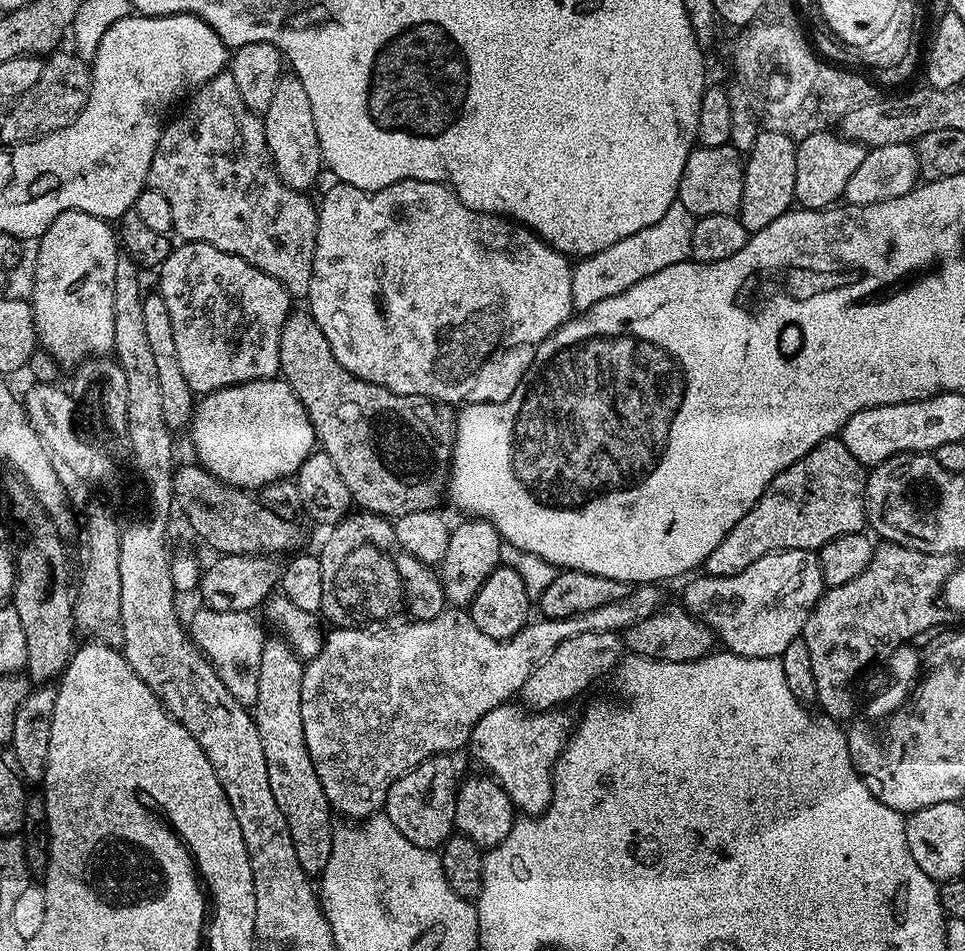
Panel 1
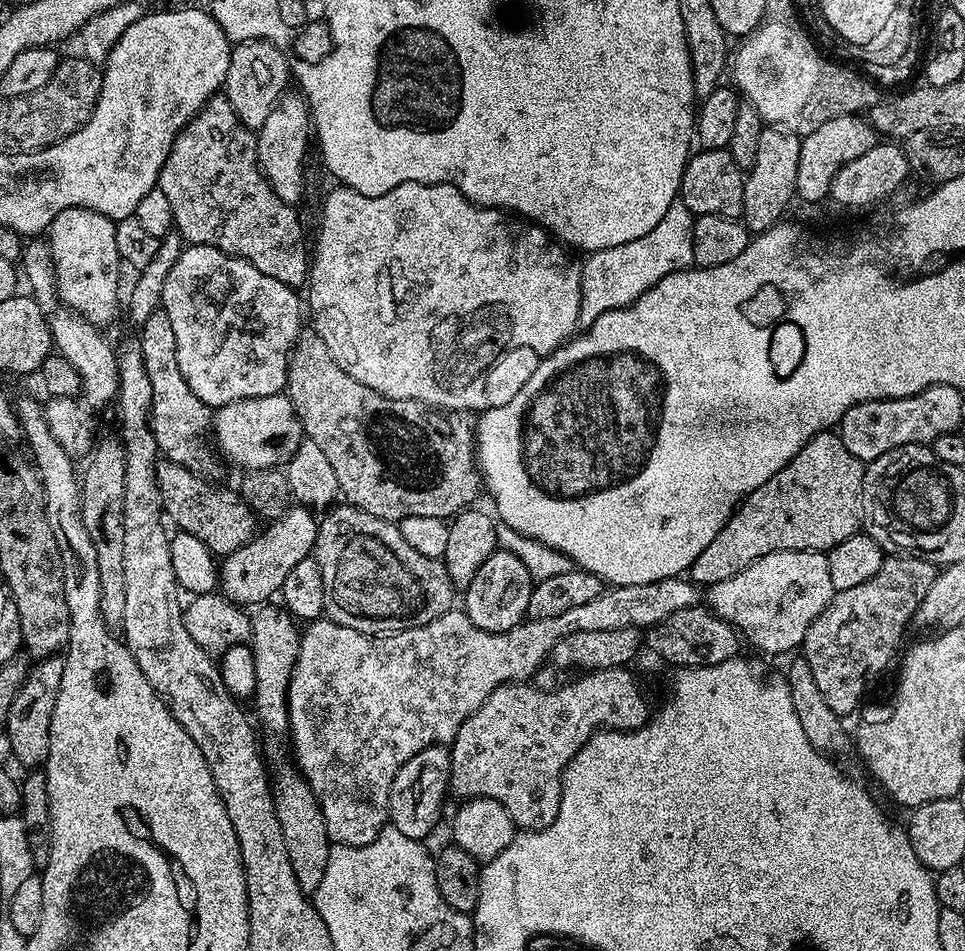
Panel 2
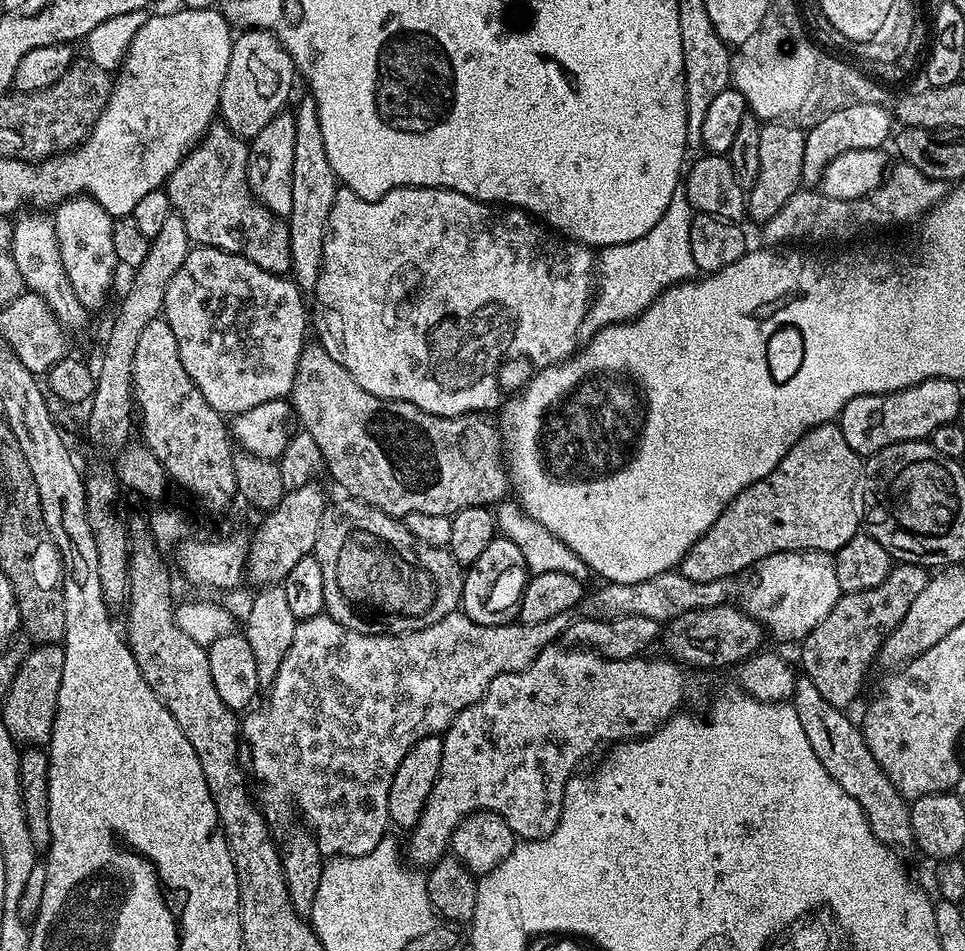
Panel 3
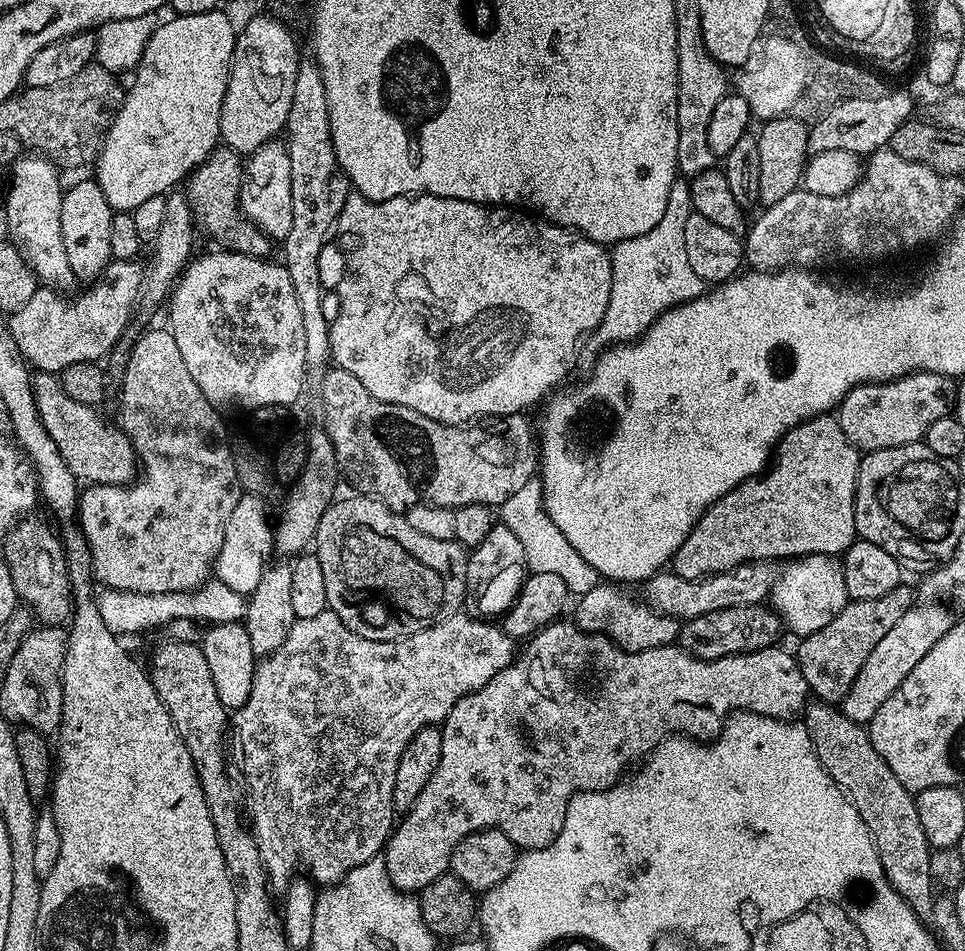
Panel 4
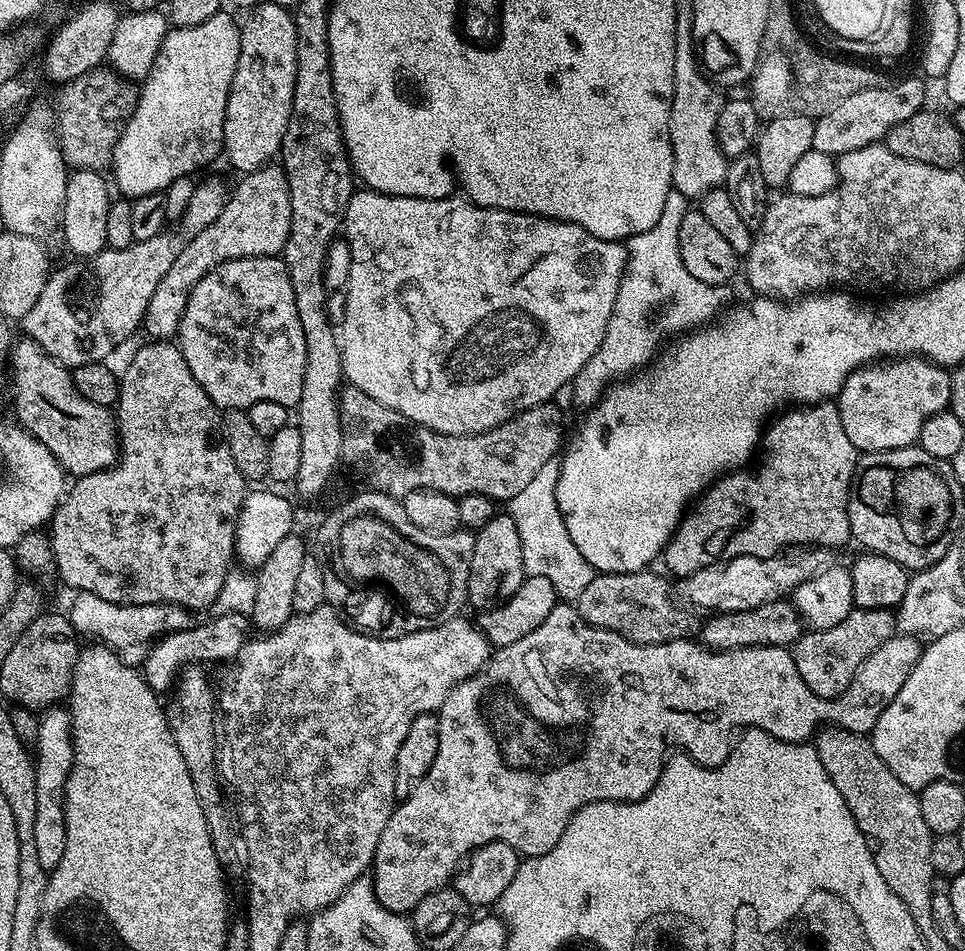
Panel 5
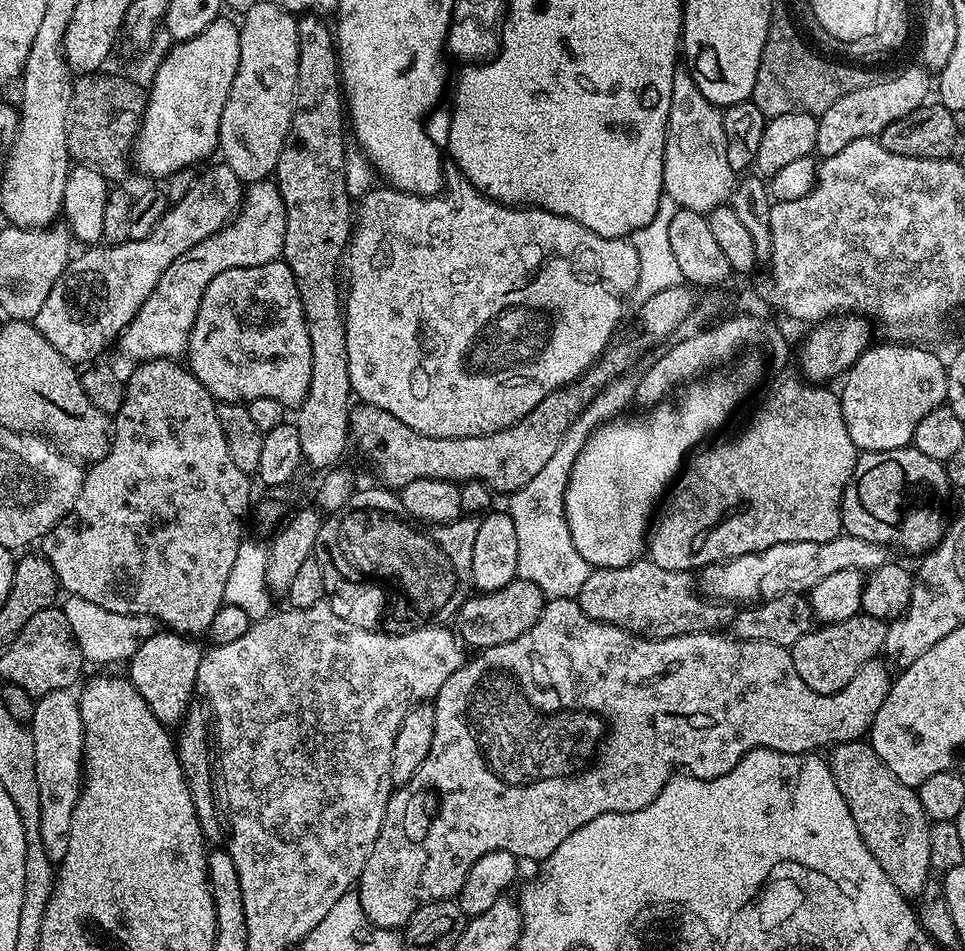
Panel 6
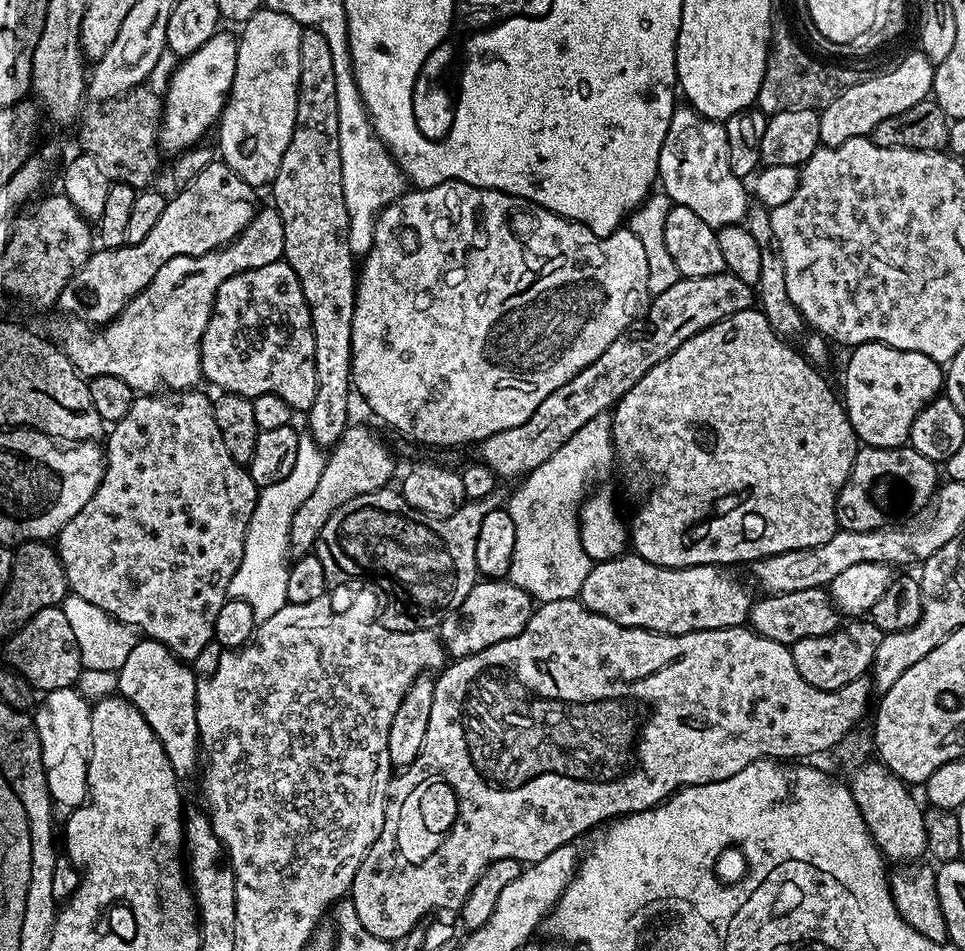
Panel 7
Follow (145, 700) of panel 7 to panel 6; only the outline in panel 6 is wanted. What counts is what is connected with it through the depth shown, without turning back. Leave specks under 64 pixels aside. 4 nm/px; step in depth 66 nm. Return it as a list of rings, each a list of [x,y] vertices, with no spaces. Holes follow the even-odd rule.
[[[157,630],[150,638],[146,638],[146,642],[142,642],[142,646],[138,646],[132,659],[127,661],[127,679],[131,680],[138,694],[142,694],[146,706],[150,706],[150,714],[154,714],[154,718],[158,718],[162,725],[179,725],[193,703],[192,696],[196,692],[196,675],[202,655],[202,648],[196,643],[195,639],[178,632]]]

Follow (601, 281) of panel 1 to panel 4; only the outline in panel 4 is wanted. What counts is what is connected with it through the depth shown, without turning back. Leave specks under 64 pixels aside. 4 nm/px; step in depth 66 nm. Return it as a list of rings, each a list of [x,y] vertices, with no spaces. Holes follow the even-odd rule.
[[[677,178],[671,184],[666,211],[657,226],[638,238],[620,240],[613,245],[610,255],[610,302],[606,302],[606,314],[593,332],[588,333],[582,344],[583,359],[595,361],[606,348],[617,342],[637,340],[667,308],[685,304],[704,294],[706,285],[690,268],[686,253],[686,223],[692,212],[692,191],[689,181]]]

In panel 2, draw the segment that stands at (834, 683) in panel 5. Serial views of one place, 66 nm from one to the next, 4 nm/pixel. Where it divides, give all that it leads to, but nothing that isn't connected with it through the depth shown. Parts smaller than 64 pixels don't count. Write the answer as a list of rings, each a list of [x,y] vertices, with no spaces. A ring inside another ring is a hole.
[[[889,555],[870,582],[835,593],[822,614],[810,622],[802,645],[802,659],[810,666],[822,699],[834,714],[848,718],[861,707],[860,695],[875,676],[887,670],[904,636],[904,627],[913,623],[926,590],[934,586],[937,575],[937,565],[922,558]]]

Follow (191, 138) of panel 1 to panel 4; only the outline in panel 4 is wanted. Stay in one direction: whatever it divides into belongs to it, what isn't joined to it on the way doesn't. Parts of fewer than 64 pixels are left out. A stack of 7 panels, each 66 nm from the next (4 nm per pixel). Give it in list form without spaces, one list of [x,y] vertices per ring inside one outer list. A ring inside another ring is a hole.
[[[227,146],[215,148],[186,181],[186,195],[188,205],[192,207],[192,218],[195,227],[203,235],[205,232],[210,239],[217,240],[221,249],[268,258],[273,255],[274,241],[265,232],[255,228],[249,220],[242,218],[239,203],[240,183],[243,177],[241,153]]]

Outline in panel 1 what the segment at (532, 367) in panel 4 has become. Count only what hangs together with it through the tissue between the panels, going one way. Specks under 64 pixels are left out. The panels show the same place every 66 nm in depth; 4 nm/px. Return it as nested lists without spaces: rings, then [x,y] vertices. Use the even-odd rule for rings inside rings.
[[[403,180],[397,184],[386,186],[377,192],[367,192],[366,190],[358,190],[358,186],[350,186],[349,184],[341,184],[332,182],[332,185],[324,192],[324,197],[318,200],[318,234],[316,235],[316,245],[314,246],[314,274],[310,278],[310,290],[306,297],[307,311],[318,322],[318,326],[322,330],[322,334],[326,334],[326,342],[330,342],[330,350],[334,350],[334,358],[338,358],[338,362],[342,362],[342,366],[346,366],[346,370],[350,370],[350,374],[354,374],[358,378],[362,378],[366,382],[374,382],[378,386],[386,386],[386,390],[394,390],[394,394],[414,394],[415,396],[425,396],[433,402],[441,402],[440,400],[450,400],[450,402],[460,402],[460,376],[468,376],[468,372],[472,372],[472,368],[476,368],[476,364],[480,364],[480,360],[484,360],[484,356],[488,356],[488,352],[492,352],[492,348],[496,348],[496,344],[500,344],[500,340],[533,340],[536,344],[541,344],[547,336],[554,330],[558,330],[558,326],[562,326],[573,315],[574,309],[571,298],[571,274],[573,265],[570,263],[569,257],[559,252],[557,248],[552,248],[544,240],[540,239],[536,233],[531,232],[529,228],[525,228],[523,224],[515,223],[503,216],[494,216],[491,212],[479,212],[470,206],[466,206],[447,184],[437,182],[435,180]]]

